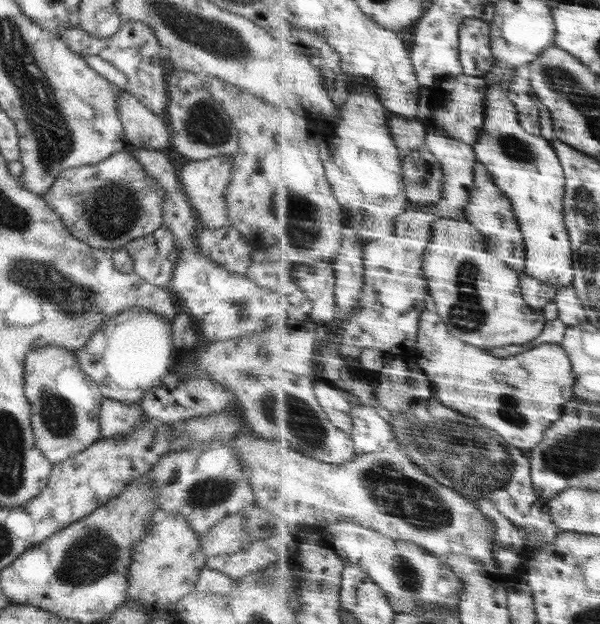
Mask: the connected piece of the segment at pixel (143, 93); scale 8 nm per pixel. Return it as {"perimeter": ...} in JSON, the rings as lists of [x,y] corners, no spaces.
{"perimeter":[[[129,20],[123,22],[119,32],[113,36],[102,38],[86,33],[81,27],[69,27],[60,32],[60,38],[78,55],[100,56],[101,59],[113,64],[128,80],[127,91],[131,93],[143,106],[160,116],[166,124],[168,94],[164,83],[164,72],[161,58],[161,45],[151,27]]]}

